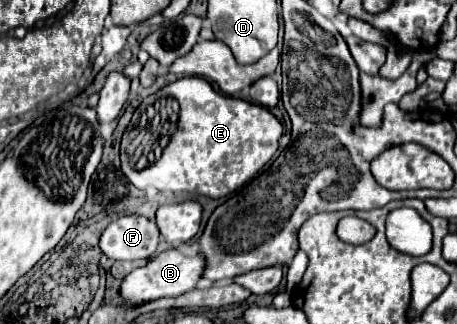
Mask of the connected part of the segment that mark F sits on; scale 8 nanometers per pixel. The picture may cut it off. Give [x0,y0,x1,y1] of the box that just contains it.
[101,215,159,261]

